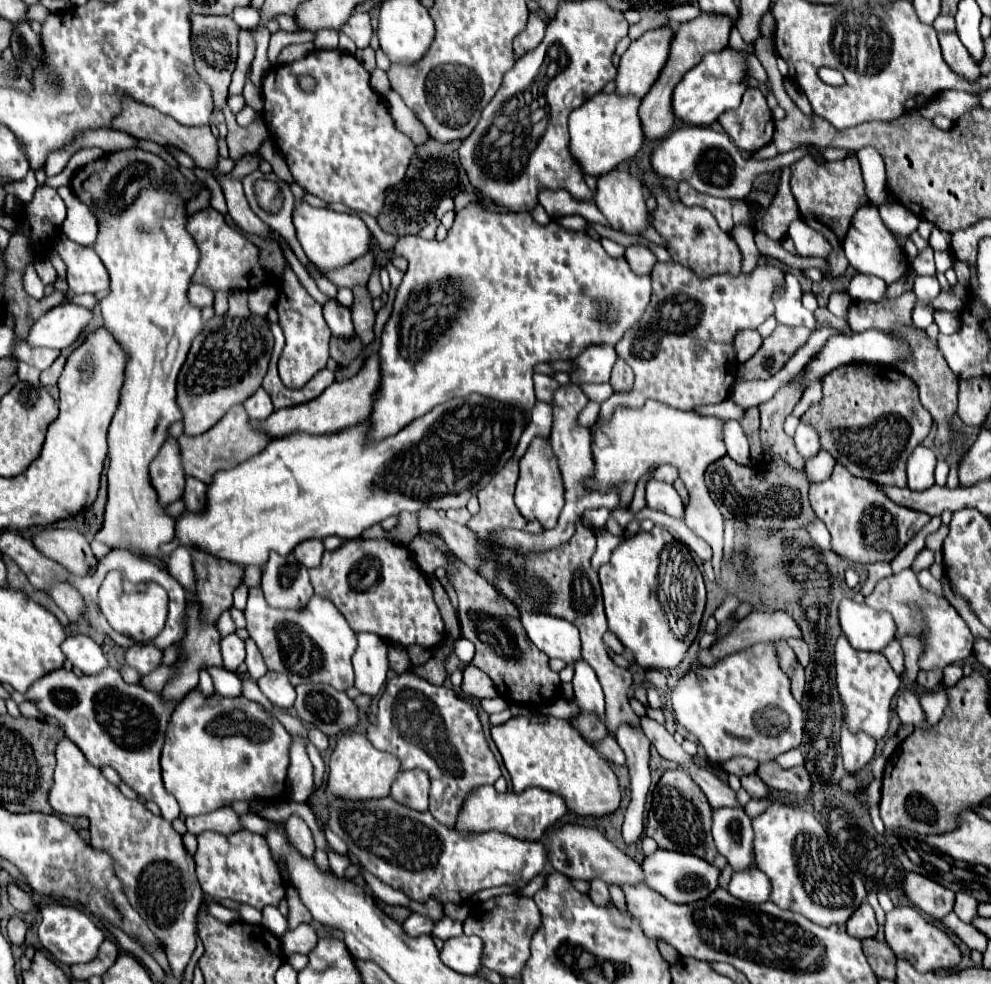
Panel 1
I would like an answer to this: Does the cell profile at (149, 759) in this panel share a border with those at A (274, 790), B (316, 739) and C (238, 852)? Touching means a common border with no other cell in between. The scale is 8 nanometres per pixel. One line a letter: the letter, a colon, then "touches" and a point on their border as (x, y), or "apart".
A: touches (160, 764)
B: apart
C: apart

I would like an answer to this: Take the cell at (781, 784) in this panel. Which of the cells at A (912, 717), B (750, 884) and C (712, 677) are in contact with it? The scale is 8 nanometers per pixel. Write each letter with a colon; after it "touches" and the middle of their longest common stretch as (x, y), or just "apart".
A: apart
B: apart
C: touches (767, 761)

